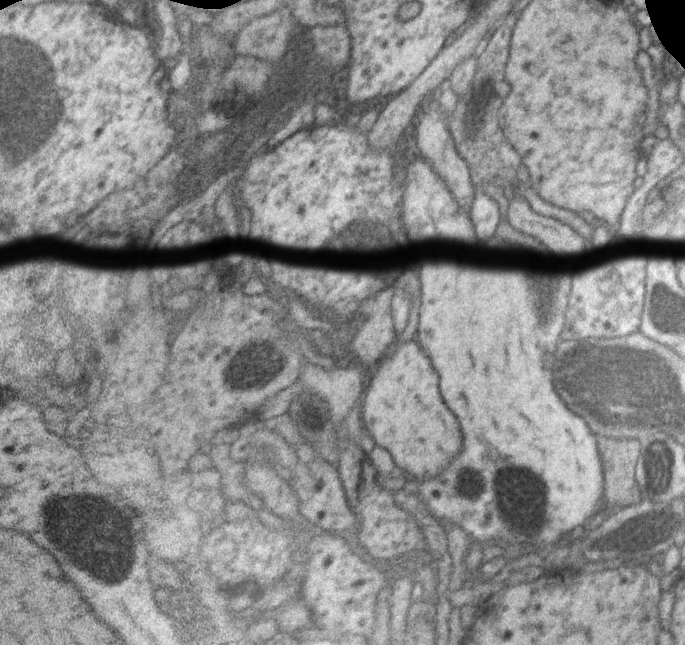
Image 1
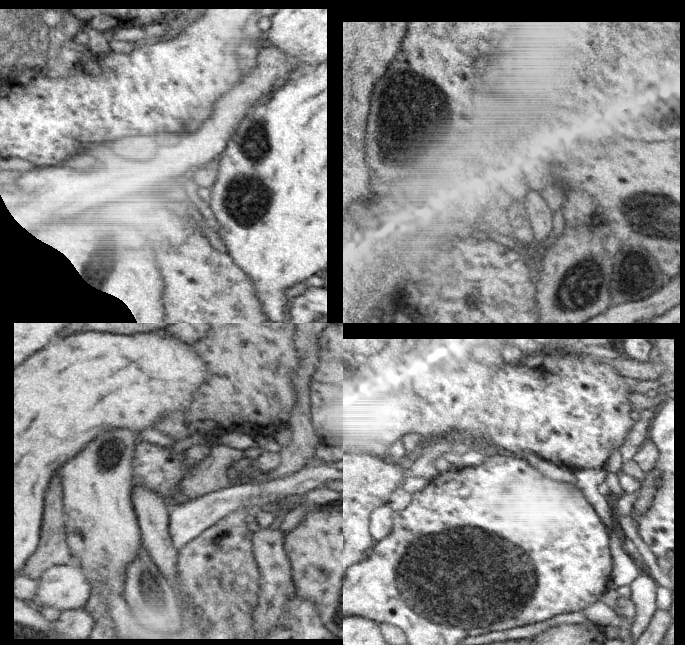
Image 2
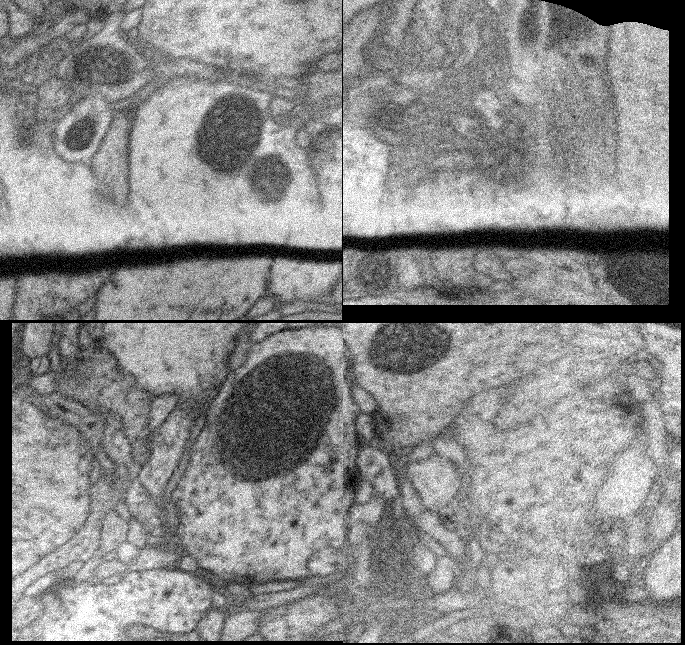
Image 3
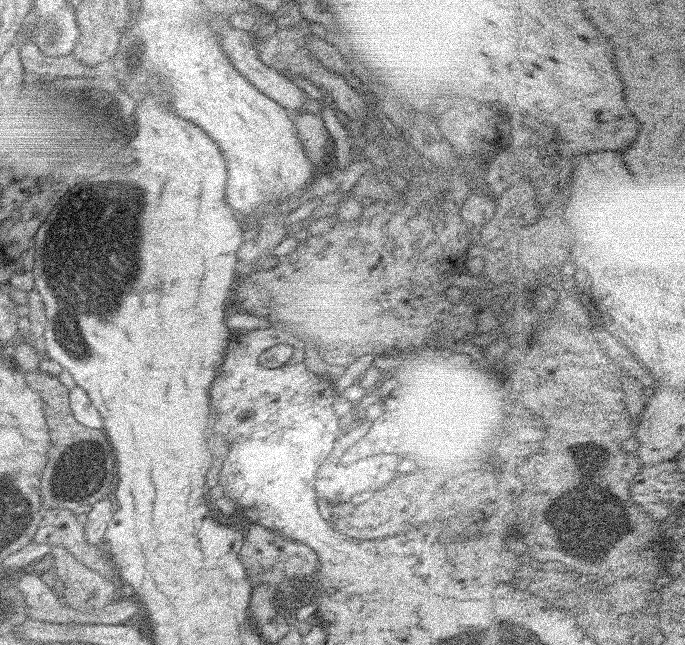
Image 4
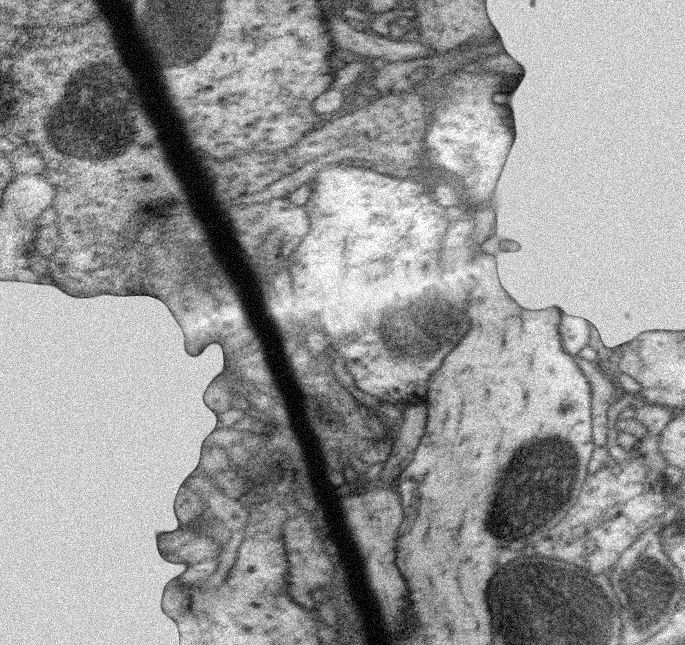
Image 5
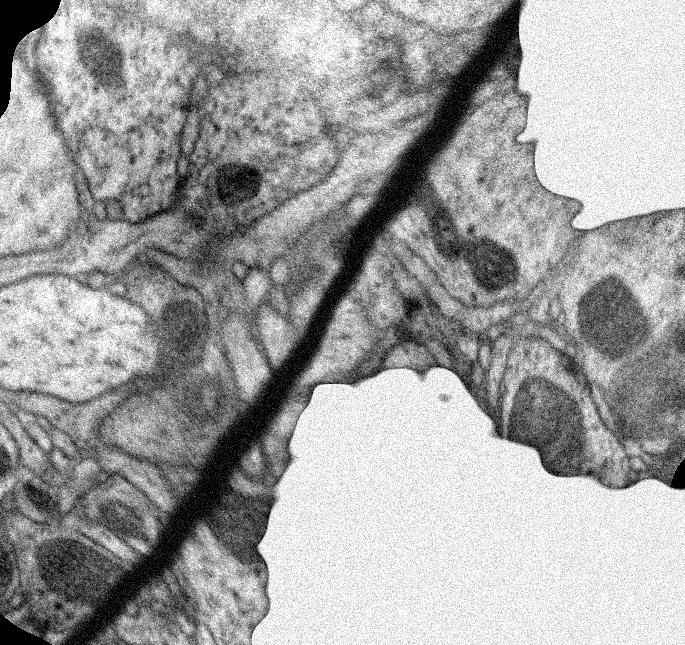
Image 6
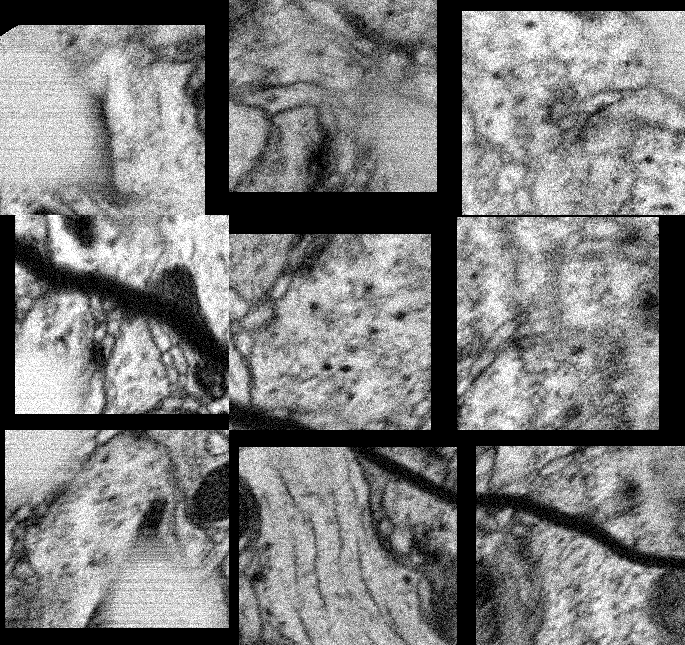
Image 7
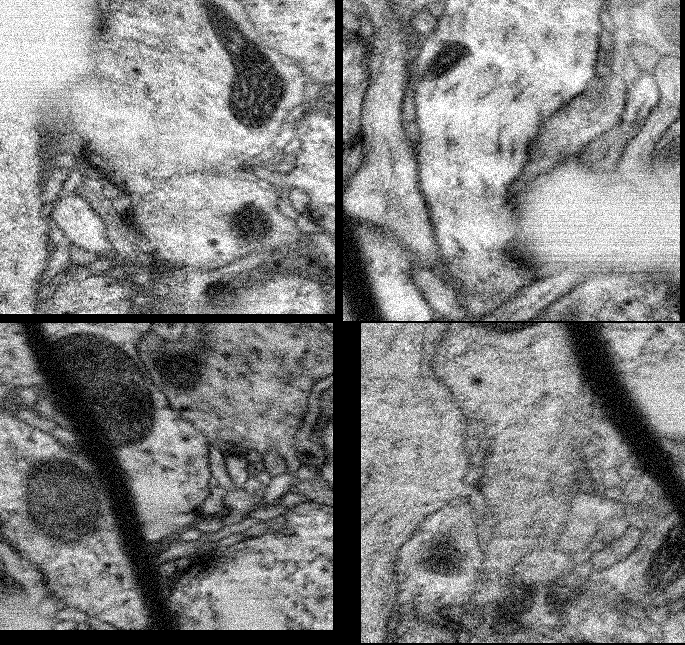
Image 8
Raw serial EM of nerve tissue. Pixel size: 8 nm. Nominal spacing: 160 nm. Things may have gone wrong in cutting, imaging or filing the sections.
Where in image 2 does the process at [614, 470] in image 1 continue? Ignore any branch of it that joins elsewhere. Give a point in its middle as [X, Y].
[52, 548]

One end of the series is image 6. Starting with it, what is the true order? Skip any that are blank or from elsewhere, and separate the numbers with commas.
6, 8, 2, 3, 1, 5, 4, 7

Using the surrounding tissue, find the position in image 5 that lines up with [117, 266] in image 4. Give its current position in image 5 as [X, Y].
[506, 463]

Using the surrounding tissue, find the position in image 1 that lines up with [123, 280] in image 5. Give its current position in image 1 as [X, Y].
[70, 367]

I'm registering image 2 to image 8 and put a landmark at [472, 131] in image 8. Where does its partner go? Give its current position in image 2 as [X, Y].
[315, 134]

